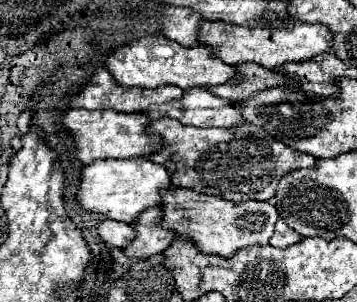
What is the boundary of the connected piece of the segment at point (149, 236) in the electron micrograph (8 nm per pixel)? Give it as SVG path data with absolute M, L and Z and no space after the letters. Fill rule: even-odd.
M159 206L147 208L137 216L137 220L133 222L133 228L137 232L137 236L123 248L125 256L145 260L149 256L161 254L171 244L171 240L177 238L175 232L171 234L171 232L167 232L167 230L157 226L159 216L161 216Z

